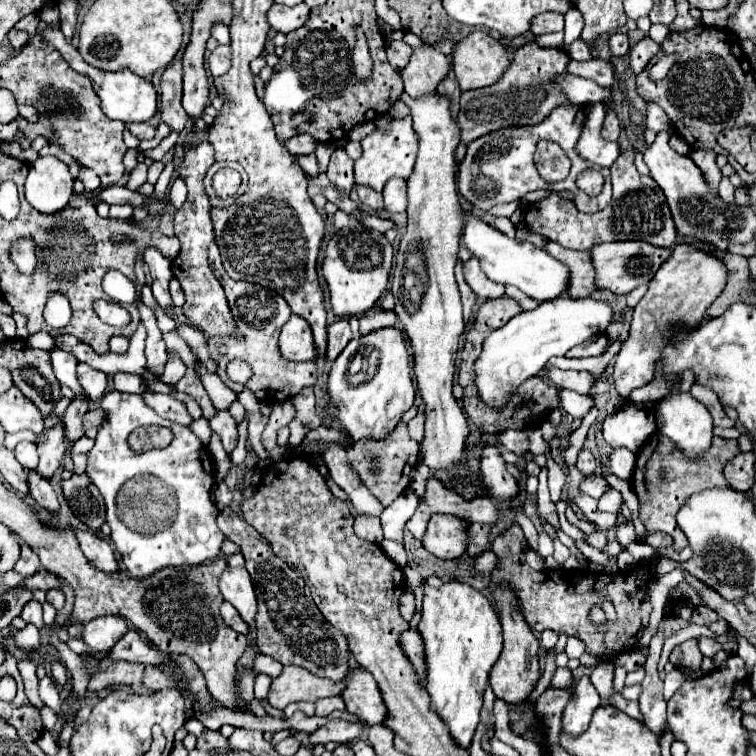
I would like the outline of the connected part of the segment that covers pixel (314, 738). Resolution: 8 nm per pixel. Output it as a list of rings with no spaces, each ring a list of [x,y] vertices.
[[[333,719],[333,721],[327,721],[323,727],[319,727],[317,731],[313,731],[309,735],[309,741],[313,745],[317,745],[317,743],[327,745],[329,741],[349,743],[349,741],[359,739],[361,735],[363,735],[363,723],[347,723],[341,719]]]

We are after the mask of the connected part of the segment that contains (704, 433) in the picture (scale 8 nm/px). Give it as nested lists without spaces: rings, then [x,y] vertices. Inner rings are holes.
[[[673,393],[665,401],[657,403],[657,429],[667,435],[683,453],[685,457],[699,459],[703,457],[713,441],[713,419],[711,413],[703,403],[693,399],[689,393]]]

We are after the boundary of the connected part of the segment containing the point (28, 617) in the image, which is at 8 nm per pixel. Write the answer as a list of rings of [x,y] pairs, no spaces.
[[[31,599],[25,607],[23,607],[23,613],[21,617],[27,621],[27,623],[33,623],[37,625],[39,629],[43,627],[43,617],[41,617],[41,603],[37,599]]]

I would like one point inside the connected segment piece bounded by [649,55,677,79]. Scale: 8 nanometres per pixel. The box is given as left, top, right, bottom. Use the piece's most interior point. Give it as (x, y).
(659, 70)

